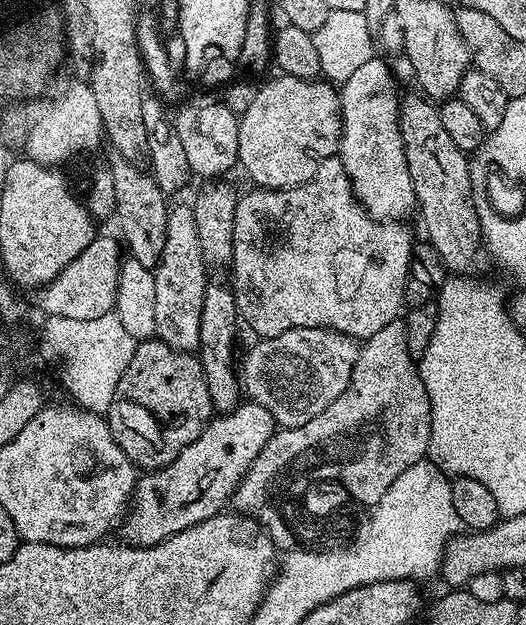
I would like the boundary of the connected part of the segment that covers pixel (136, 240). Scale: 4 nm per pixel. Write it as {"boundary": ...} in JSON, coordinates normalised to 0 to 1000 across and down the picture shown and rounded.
{"boundary":[[[219,246],[207,251],[202,269],[217,285],[217,323],[221,325],[217,358],[228,363],[226,376],[240,392],[241,408],[253,416],[270,419],[270,426],[295,430],[308,413],[308,400],[316,394],[319,379],[316,349],[323,326],[321,322],[312,322],[317,320],[316,309],[297,296],[295,285],[268,264],[249,262],[240,253]]]}

